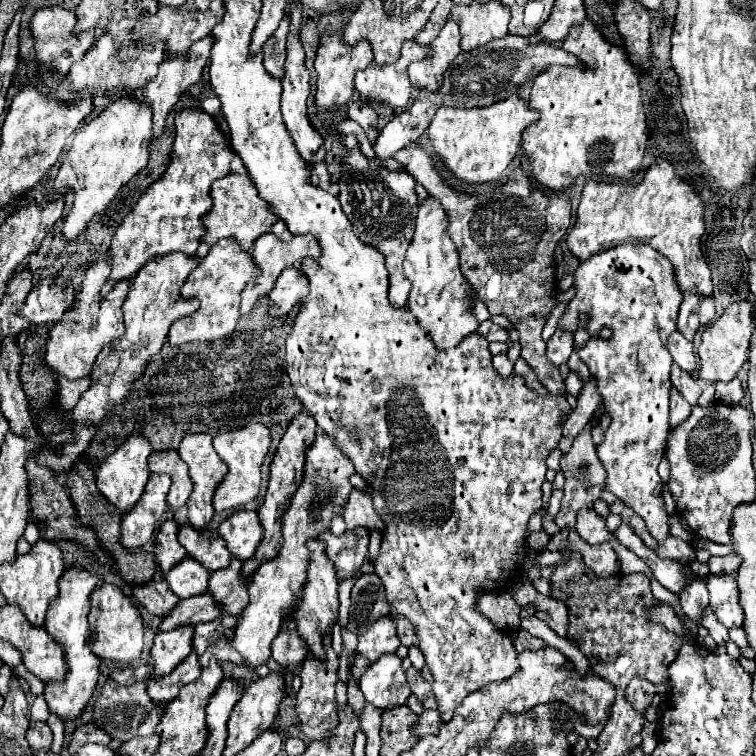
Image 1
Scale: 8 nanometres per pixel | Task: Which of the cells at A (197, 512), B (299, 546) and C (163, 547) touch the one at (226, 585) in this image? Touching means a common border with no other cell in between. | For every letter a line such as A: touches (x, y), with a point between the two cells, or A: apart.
A: apart
B: touches (247, 597)
C: apart

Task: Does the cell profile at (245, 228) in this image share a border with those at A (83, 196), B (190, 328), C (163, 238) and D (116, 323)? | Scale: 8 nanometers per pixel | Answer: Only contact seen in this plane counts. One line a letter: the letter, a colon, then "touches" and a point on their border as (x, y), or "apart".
A: apart
B: touches (236, 241)
C: touches (211, 203)
D: apart

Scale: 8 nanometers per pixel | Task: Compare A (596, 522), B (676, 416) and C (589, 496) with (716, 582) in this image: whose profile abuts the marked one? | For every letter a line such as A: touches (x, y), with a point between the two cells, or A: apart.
A: apart
B: apart
C: apart

